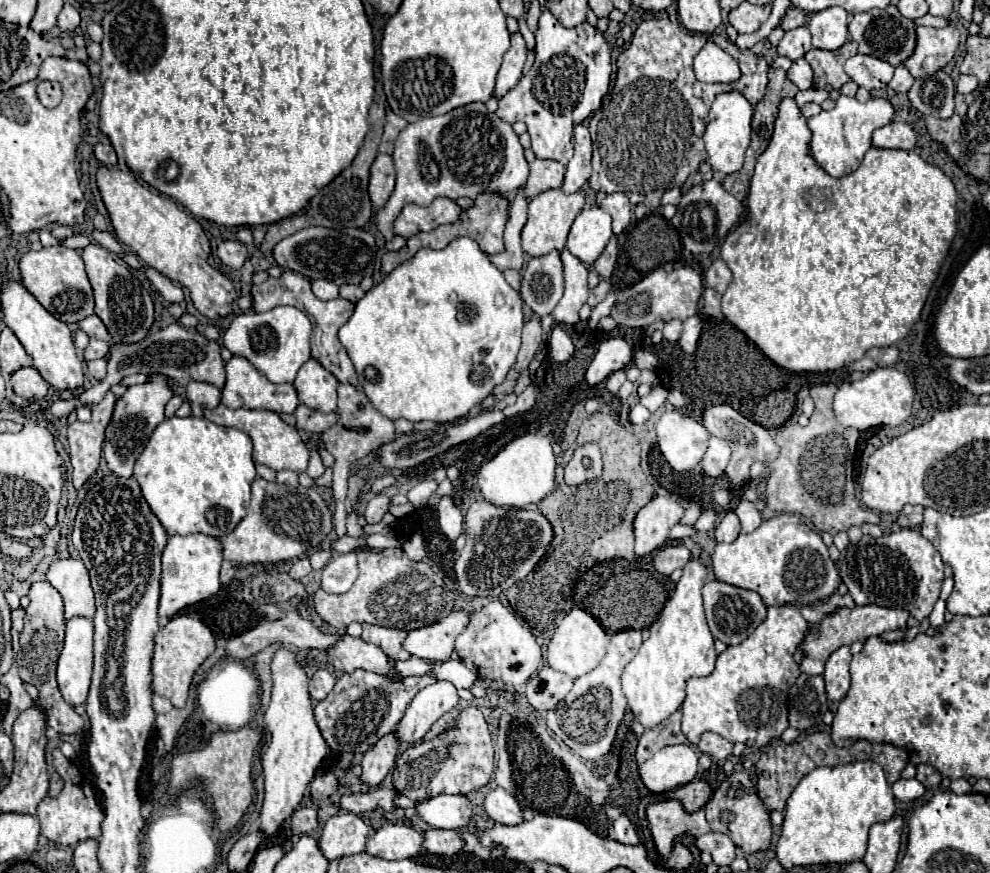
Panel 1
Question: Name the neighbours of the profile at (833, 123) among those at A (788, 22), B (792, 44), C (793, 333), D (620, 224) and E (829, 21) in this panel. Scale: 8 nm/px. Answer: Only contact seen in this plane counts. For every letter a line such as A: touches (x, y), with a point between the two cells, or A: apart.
A: apart
B: apart
C: touches (823, 168)
D: apart
E: apart

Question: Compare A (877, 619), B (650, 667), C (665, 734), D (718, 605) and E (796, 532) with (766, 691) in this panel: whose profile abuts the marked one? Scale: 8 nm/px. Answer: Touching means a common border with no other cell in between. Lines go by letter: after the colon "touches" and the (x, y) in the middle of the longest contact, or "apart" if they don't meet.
A: touches (803, 637)
B: touches (699, 676)
C: touches (680, 727)
D: touches (753, 631)
E: touches (784, 604)

